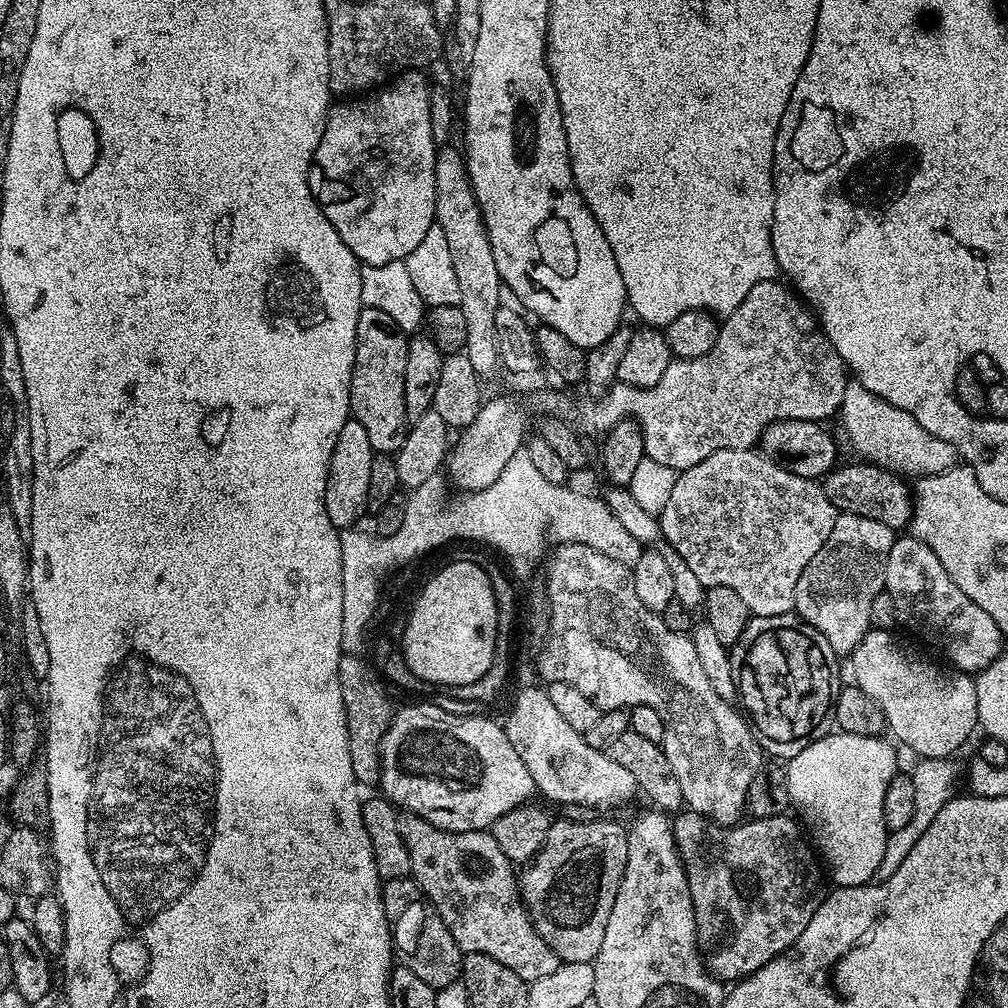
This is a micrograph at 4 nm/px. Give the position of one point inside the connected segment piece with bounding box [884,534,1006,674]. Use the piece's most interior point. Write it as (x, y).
(927, 601)

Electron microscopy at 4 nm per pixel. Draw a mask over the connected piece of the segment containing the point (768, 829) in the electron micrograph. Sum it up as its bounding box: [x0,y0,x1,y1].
[672,810,826,982]

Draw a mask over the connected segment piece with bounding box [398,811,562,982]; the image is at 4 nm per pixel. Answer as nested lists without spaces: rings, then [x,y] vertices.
[[[406,811],[400,812],[398,830],[402,830],[402,842],[406,842],[406,850],[410,850],[410,866],[412,867],[411,879],[416,881],[421,893],[426,897],[427,903],[433,904],[436,907],[436,912],[442,918],[442,922],[446,922],[450,934],[454,934],[454,942],[458,942],[461,952],[465,954],[469,952],[490,954],[490,958],[495,958],[496,961],[502,962],[502,966],[506,966],[509,970],[514,970],[514,974],[518,974],[518,978],[522,978],[526,982],[531,982],[538,978],[546,978],[546,974],[554,974],[554,970],[560,968],[562,961],[558,958],[558,954],[554,954],[554,950],[550,950],[550,946],[546,946],[546,942],[542,942],[538,930],[534,930],[532,920],[528,916],[528,910],[525,908],[520,894],[520,884],[518,883],[517,873],[516,876],[512,873],[512,871],[514,871],[514,865],[512,861],[506,858],[506,854],[502,854],[502,846],[498,846],[498,842],[492,837],[491,831],[447,832],[438,826],[434,826],[430,822],[426,822],[426,818],[416,816],[413,812]]]

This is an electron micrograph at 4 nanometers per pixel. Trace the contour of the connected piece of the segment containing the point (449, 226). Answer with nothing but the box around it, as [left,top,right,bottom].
[434,146,502,378]

